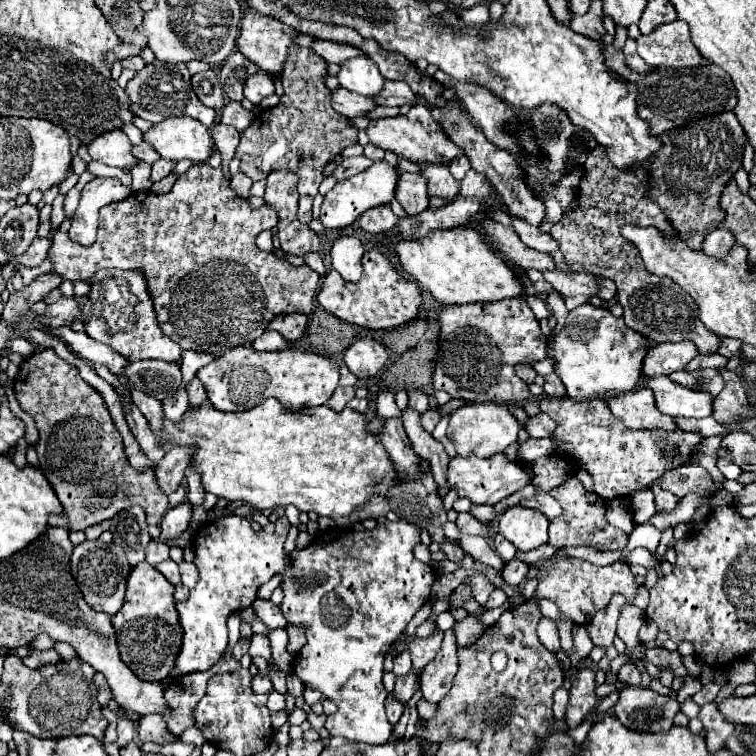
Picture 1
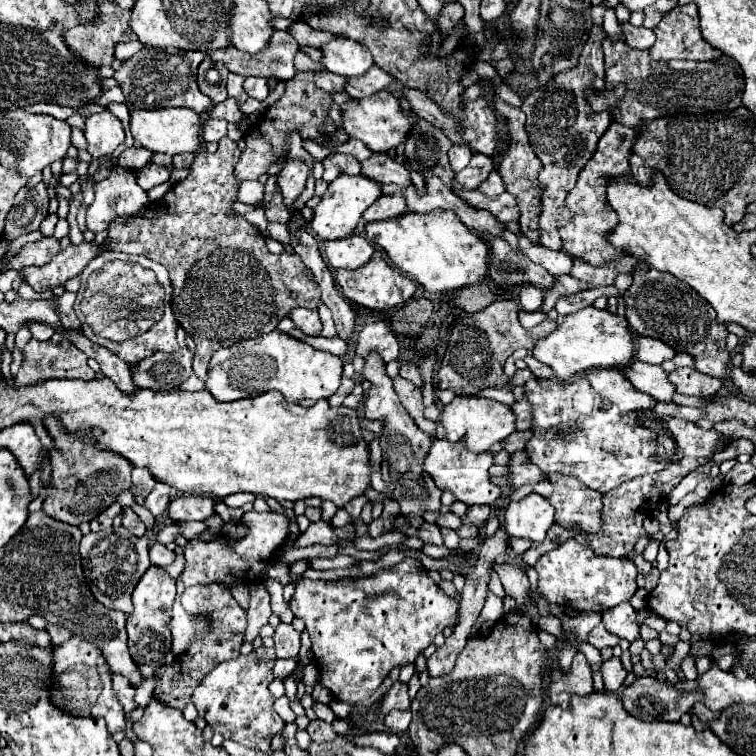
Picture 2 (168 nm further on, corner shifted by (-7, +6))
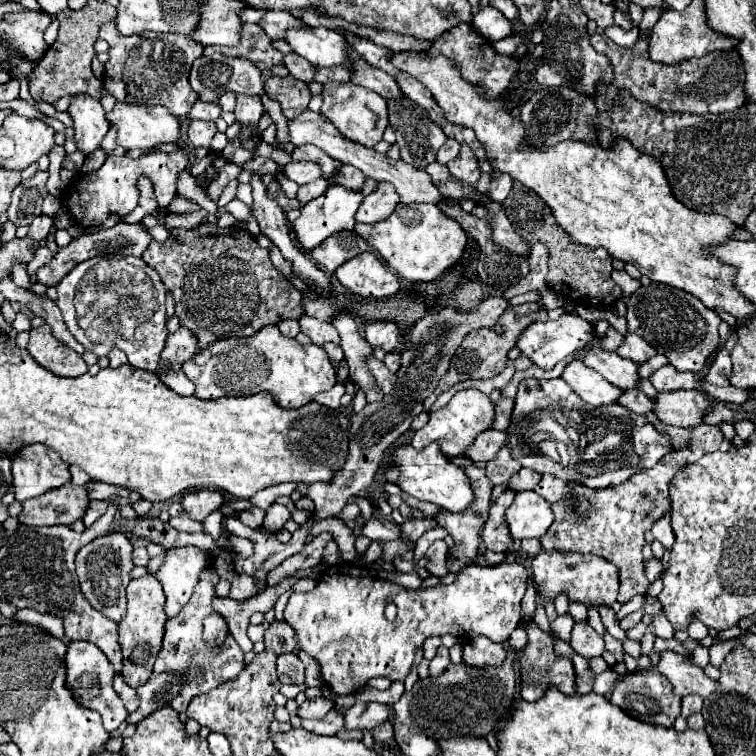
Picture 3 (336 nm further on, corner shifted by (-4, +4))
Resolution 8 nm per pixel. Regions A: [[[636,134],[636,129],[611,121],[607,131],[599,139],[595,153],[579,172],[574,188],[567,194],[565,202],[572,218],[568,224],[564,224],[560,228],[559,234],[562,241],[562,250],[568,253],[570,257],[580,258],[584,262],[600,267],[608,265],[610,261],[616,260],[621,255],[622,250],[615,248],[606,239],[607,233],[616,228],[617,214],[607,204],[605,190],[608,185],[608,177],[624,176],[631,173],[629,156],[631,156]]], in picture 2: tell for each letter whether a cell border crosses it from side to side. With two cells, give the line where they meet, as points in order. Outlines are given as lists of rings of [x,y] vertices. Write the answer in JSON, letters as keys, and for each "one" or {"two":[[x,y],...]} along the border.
{"A":"one"}

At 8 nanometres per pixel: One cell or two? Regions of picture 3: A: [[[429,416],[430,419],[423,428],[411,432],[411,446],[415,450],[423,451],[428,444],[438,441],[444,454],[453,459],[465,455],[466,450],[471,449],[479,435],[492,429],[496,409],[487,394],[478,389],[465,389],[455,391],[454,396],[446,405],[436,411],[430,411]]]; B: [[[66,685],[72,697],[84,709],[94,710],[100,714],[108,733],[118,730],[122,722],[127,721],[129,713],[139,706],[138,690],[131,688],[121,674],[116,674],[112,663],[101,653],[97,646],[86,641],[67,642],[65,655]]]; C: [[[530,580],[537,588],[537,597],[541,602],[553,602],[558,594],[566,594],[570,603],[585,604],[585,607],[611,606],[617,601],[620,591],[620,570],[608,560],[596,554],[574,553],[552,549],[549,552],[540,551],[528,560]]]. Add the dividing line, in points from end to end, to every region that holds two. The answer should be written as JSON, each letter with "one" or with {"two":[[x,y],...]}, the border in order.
{"A":"one","B":{"two":[[116,674],[112,680],[113,690],[129,712]]},"C":"one"}

